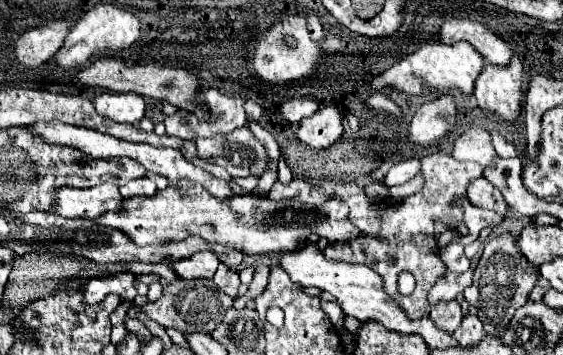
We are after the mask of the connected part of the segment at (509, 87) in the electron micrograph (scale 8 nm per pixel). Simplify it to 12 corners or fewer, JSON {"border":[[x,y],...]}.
{"border":[[486,64],[474,90],[478,108],[514,124],[524,70]]}

